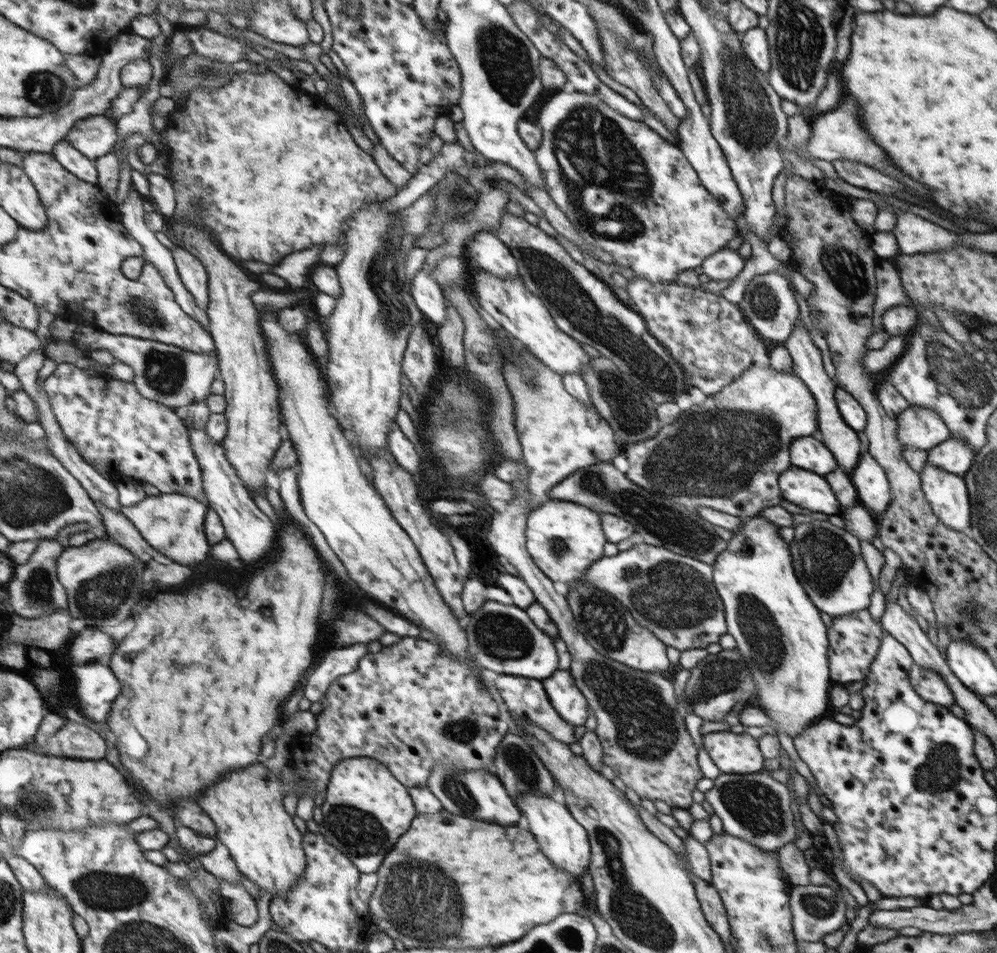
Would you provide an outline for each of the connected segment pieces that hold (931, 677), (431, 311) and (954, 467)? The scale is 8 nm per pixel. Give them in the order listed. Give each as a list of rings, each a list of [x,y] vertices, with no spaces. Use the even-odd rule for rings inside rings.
[[[913,663],[909,680],[912,681],[914,688],[916,688],[918,695],[922,696],[922,699],[932,701],[934,704],[944,705],[946,708],[956,704],[954,692],[938,671]]]
[[[418,270],[410,281],[410,290],[418,308],[421,308],[428,320],[438,327],[446,323],[449,313],[446,310],[445,295],[430,273]]]
[[[952,436],[944,443],[938,444],[938,447],[932,447],[927,453],[926,463],[928,465],[936,465],[960,476],[965,476],[973,466],[976,457],[968,441]]]

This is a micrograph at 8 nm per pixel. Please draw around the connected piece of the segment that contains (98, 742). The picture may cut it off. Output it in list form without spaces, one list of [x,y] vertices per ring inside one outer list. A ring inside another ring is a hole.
[[[68,721],[57,735],[48,736],[45,744],[40,742],[30,744],[30,747],[40,746],[40,754],[46,756],[64,756],[80,760],[104,760],[108,758],[108,740],[94,728],[76,722]]]

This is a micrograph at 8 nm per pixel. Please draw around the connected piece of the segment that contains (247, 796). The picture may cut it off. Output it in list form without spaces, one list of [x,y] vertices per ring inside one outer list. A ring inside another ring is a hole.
[[[258,762],[226,774],[224,780],[204,790],[200,798],[200,804],[218,824],[218,839],[230,848],[246,879],[270,891],[274,898],[290,893],[308,870],[305,835],[284,806],[286,795],[282,774],[266,767],[265,762]]]

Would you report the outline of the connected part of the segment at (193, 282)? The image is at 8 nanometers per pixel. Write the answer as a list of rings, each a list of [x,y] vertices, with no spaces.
[[[172,245],[172,249],[185,286],[198,299],[198,305],[208,311],[211,303],[209,269],[196,254],[184,247]]]

